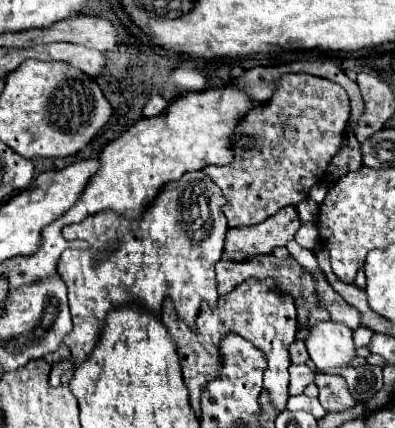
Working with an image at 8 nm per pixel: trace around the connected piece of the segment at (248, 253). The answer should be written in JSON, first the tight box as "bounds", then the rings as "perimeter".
{"bounds":[224,206,300,260],"perimeter":[[[294,206],[282,208],[278,214],[260,222],[258,226],[230,228],[224,254],[228,260],[248,260],[260,254],[270,254],[276,246],[284,246],[288,240],[292,240],[298,228],[300,220]]]}

